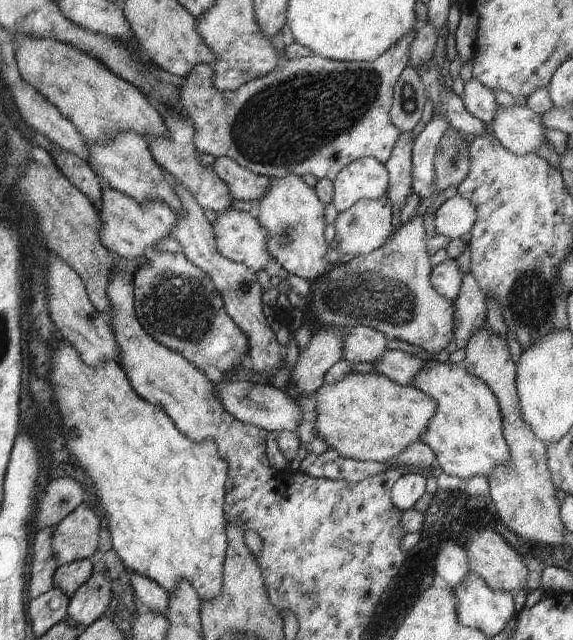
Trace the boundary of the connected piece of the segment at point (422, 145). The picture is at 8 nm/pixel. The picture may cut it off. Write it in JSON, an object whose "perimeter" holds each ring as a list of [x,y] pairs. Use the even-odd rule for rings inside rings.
{"perimeter":[[[434,115],[424,130],[413,140],[411,150],[412,184],[411,188],[423,199],[432,194],[434,182],[433,160],[435,148],[441,134],[450,126],[449,122],[440,115]]]}

